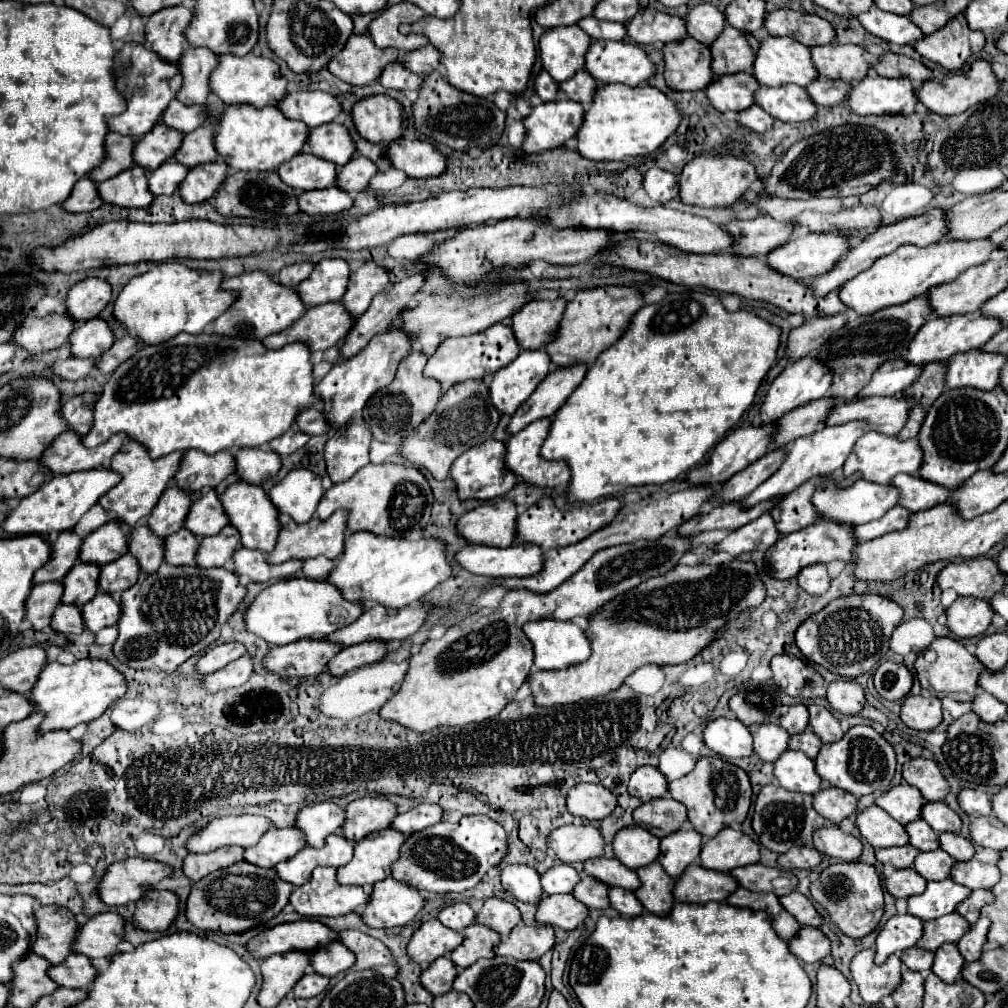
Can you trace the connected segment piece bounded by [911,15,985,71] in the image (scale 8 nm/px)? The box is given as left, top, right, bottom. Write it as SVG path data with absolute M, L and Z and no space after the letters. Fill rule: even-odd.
M957 15L953 17L953 21L941 27L941 31L925 35L921 41L913 41L911 47L921 57L949 71L961 71L965 61L975 53L979 53L983 45L985 45L985 35L981 31L969 29L965 17Z

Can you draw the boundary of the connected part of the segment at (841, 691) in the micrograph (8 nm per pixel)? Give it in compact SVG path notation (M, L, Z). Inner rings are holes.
M833 681L827 685L827 701L833 711L843 715L857 715L865 705L863 687L855 681Z

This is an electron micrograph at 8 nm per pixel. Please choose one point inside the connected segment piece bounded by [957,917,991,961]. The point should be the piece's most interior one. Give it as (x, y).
(970, 945)

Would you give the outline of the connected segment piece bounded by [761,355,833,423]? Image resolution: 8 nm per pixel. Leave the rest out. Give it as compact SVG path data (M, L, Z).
M815 355L811 357L803 357L803 359L797 359L793 361L789 367L785 367L777 377L775 381L771 383L769 387L769 393L763 401L763 407L761 407L761 419L763 421L777 421L781 419L787 411L799 407L799 405L805 405L807 401L811 399L819 399L819 397L825 397L829 393L829 385L833 383L833 373L829 373L829 369L825 369L825 365L821 365L821 361L817 361Z

